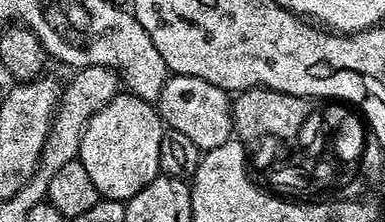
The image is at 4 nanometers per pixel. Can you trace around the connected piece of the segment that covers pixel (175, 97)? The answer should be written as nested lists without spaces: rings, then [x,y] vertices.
[[[172,74],[164,79],[163,87],[159,90],[157,110],[170,130],[185,133],[185,137],[189,137],[200,152],[205,152],[232,138],[232,104],[232,96],[217,85],[201,81],[201,77]]]

